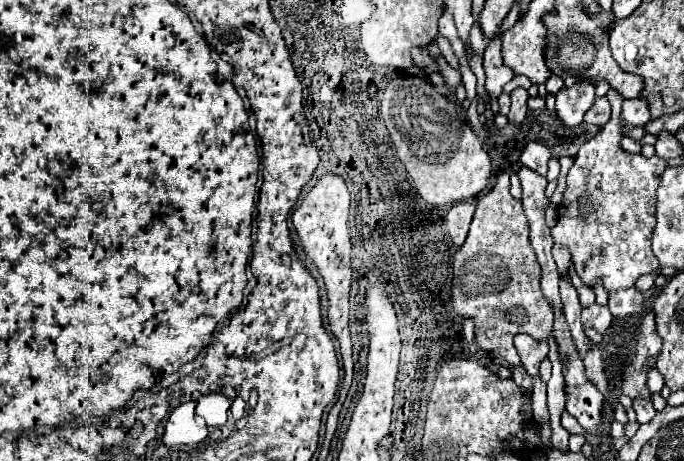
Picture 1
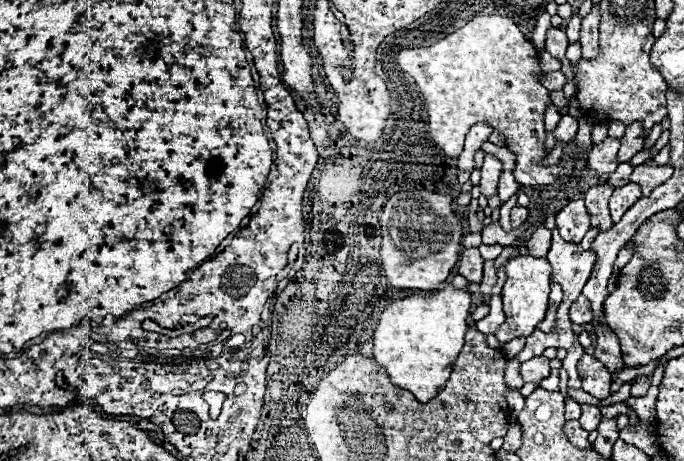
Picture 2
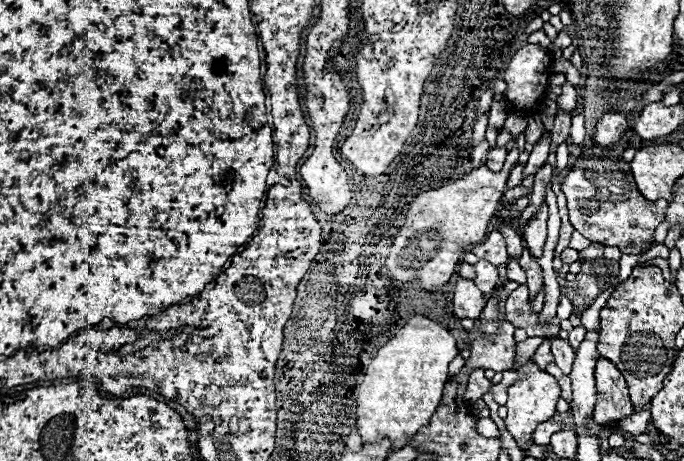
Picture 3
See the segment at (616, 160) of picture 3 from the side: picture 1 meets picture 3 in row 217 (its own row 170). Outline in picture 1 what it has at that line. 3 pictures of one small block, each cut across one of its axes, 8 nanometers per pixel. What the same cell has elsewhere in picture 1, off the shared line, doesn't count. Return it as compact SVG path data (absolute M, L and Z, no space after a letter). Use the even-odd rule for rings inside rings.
M610 88L606 96L612 106L612 116L592 140L582 144L580 152L574 158L574 166L566 176L568 186L558 206L558 222L552 228L552 238L556 244L564 244L570 250L574 270L584 284L594 286L600 280L606 292L616 292L622 288L632 288L642 274L654 272L660 266L652 254L650 240L656 226L656 190L662 182L666 160L658 156L644 158L642 154L630 154L620 146L620 140L624 136L624 124L620 118L624 96L614 88Z

